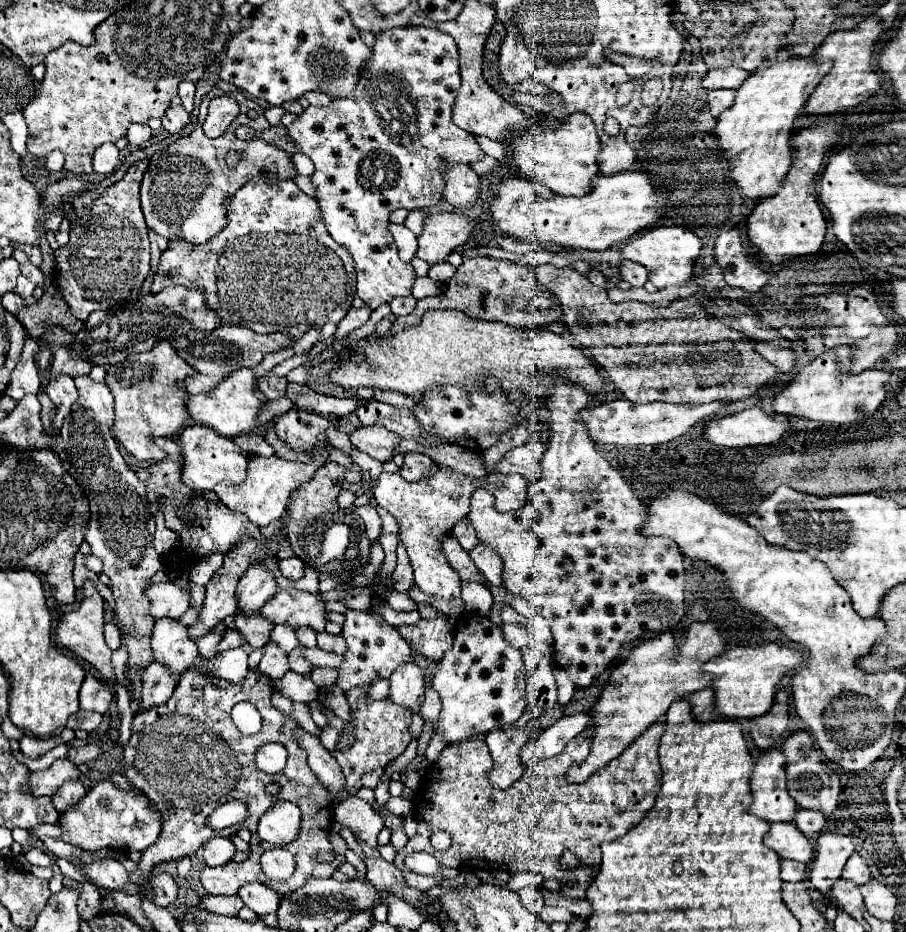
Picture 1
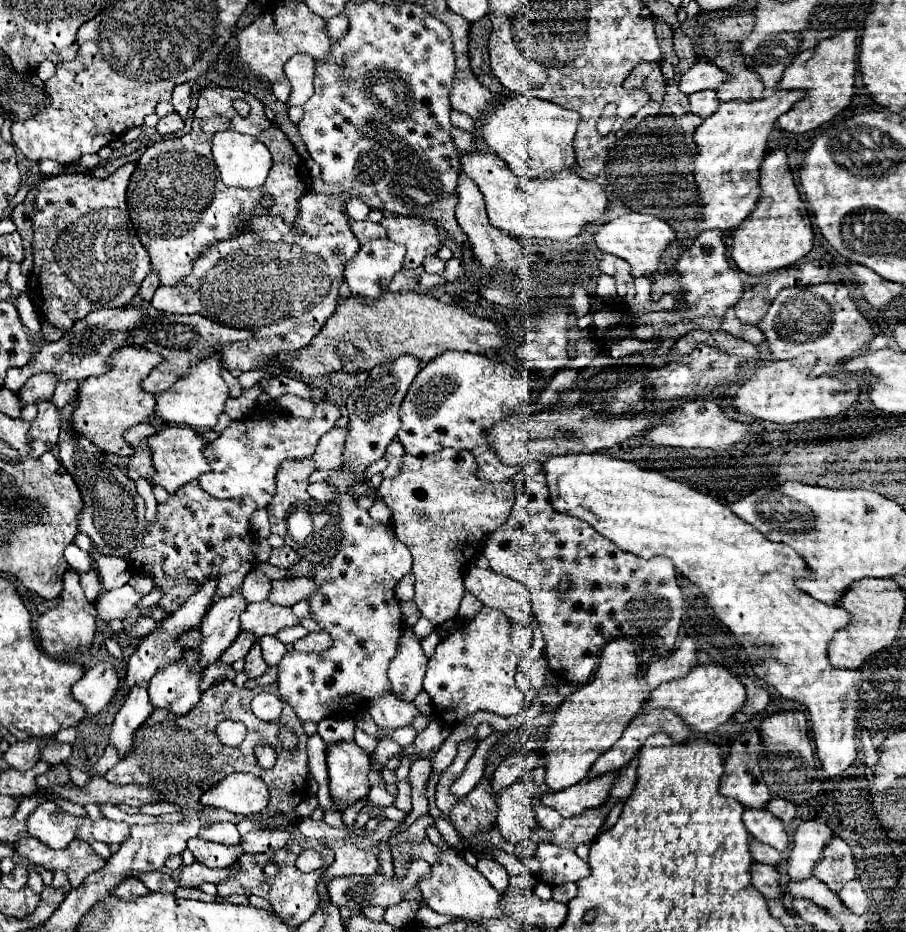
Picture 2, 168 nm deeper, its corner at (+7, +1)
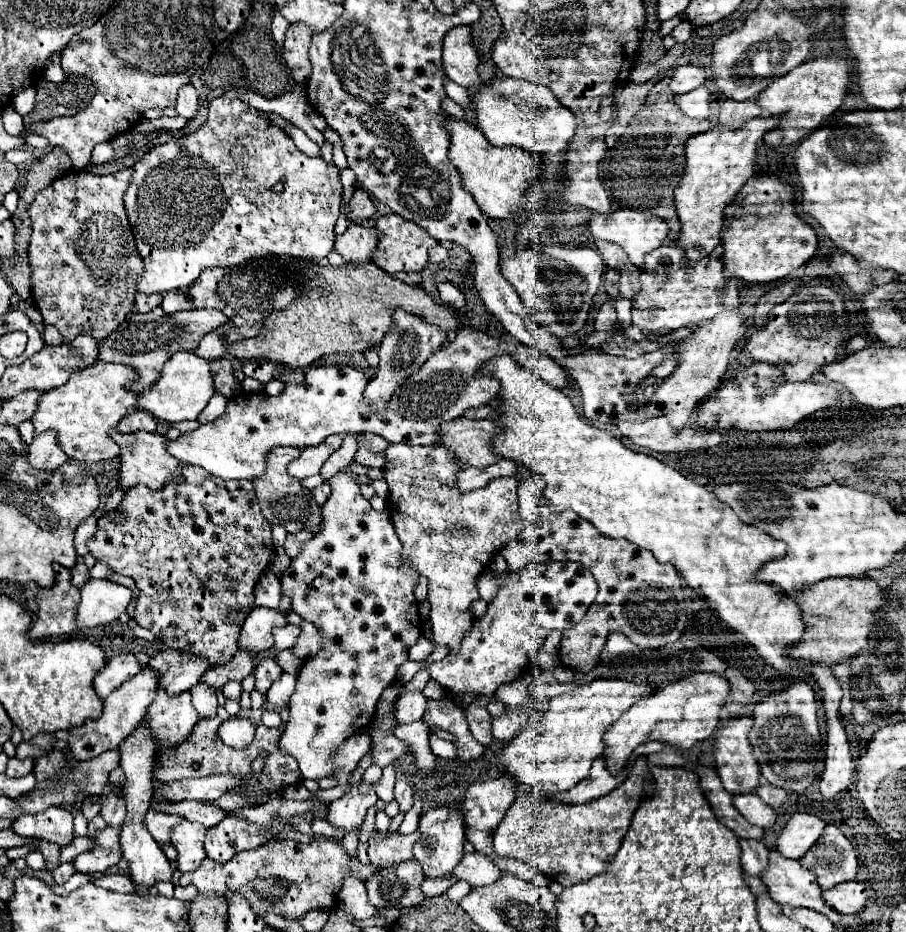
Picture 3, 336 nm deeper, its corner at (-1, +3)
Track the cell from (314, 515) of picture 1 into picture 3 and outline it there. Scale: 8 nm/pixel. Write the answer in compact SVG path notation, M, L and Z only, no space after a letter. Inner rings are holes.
M274 448L268 454L268 468L266 468L264 478L254 480L256 498L262 508L264 518L270 524L280 524L290 534L296 534L300 530L308 530L312 534L318 534L318 530L322 528L322 506L318 506L318 502L314 502L312 492L308 488L304 488L300 484L300 480L296 480L294 476L288 474L288 464L294 458L298 458L298 454L300 454L298 448Z

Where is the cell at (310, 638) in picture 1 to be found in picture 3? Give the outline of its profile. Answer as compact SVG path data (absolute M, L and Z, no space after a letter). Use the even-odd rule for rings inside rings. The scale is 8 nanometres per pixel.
M294 624L276 628L276 630L274 630L274 648L276 648L276 650L292 648L294 642L298 640L298 636L300 636L300 628L294 626Z

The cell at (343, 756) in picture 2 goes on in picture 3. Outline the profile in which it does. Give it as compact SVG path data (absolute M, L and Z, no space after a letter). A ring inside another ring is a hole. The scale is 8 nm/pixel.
M360 780L342 798L328 806L328 822L332 826L342 828L344 834L348 834L350 830L362 824L366 810L374 806L376 800L376 784Z

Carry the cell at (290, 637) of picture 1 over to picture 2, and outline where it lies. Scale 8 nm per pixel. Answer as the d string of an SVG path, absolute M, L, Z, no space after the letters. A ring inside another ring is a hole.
M264 636L260 640L260 646L262 646L262 654L264 654L264 660L266 660L268 668L278 666L282 656L286 654L286 646L282 646L274 636Z

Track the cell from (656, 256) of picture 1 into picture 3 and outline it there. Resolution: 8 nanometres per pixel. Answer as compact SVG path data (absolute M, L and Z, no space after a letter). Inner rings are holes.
M630 208L616 210L610 216L594 214L588 220L588 224L590 224L590 232L594 234L594 238L600 238L600 240L606 240L606 242L612 242L612 244L618 244L620 248L624 248L630 262L638 268L644 264L644 256L648 252L660 248L664 244L666 236L668 236L668 226L662 218L652 216L652 214L644 214L644 212L638 212L638 210L630 210Z

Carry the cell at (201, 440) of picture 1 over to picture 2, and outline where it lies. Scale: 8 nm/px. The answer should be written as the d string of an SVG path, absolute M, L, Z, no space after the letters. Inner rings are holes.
M170 426L170 428L164 428L162 432L156 432L154 436L150 436L146 440L146 446L152 454L152 462L156 468L156 474L150 478L150 482L158 484L166 492L174 494L180 486L198 478L202 472L208 472L210 466L206 464L206 456L202 452L202 446L206 446L206 444L208 442L202 436L198 436L196 430L186 428L186 426Z

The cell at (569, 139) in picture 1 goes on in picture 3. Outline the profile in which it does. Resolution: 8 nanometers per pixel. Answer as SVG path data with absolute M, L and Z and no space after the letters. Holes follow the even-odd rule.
M500 78L474 92L476 122L492 146L516 146L532 154L554 156L566 152L576 134L576 116L562 106L556 96L542 84L528 80Z

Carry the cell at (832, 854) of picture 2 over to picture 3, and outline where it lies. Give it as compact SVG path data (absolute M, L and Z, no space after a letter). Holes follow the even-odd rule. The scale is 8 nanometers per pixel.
M832 824L824 828L824 834L818 838L816 846L800 862L818 874L818 884L824 890L830 890L840 882L854 880L858 872L854 846Z

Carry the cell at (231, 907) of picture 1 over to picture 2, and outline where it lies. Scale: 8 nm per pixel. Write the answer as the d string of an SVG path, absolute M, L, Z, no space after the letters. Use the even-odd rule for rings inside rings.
M176 888L176 890L174 890L174 896L178 896L178 898L188 898L188 900L200 900L200 902L218 900L216 896L208 896L206 892L198 890L198 888Z

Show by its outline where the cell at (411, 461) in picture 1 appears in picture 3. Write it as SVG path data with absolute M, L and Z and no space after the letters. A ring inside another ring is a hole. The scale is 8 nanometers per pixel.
M358 434L358 452L356 452L356 462L370 466L370 468L382 468L386 466L386 448L390 444L378 436L378 434Z

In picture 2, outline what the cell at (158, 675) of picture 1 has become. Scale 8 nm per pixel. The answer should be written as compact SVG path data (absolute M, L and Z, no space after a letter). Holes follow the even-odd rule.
M134 688L126 696L126 702L122 704L120 712L116 714L112 732L110 732L110 744L118 750L120 758L126 758L130 754L134 732L146 722L146 718L152 712L154 708L150 708L146 688Z

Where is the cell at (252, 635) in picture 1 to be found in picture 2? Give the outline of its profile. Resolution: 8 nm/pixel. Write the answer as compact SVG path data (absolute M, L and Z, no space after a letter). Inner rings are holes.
M250 632L240 634L238 640L234 640L234 644L230 644L230 648L220 656L220 664L232 666L236 660L240 660L240 658L244 658L248 654L252 644L254 644L254 636L250 636Z

